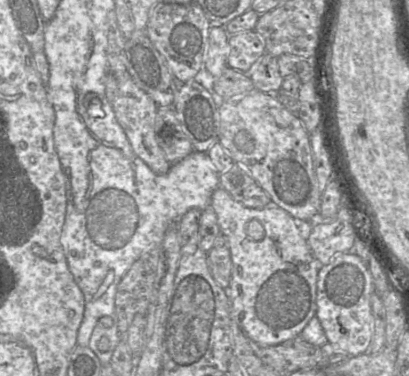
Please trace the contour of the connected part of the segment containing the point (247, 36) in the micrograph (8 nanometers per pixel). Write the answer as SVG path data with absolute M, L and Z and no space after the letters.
M255 30L229 35L230 53L227 59L229 68L247 72L264 54L266 49Z

